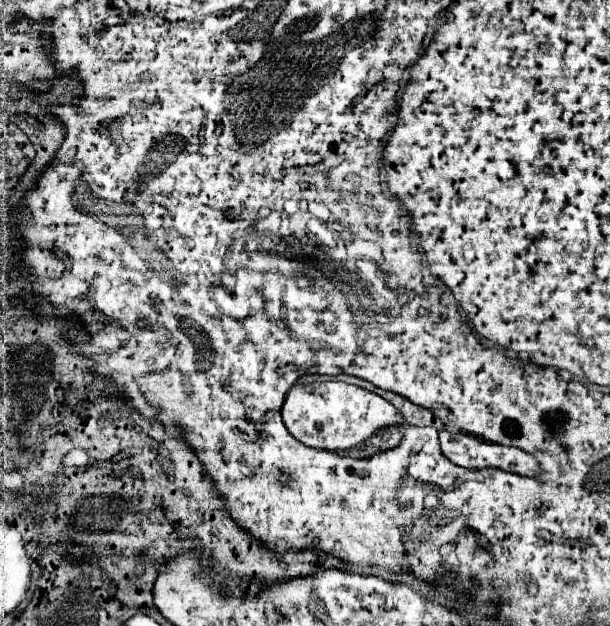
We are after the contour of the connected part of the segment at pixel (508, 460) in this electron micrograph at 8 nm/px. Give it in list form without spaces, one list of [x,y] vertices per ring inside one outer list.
[[[445,427],[443,431],[439,431],[439,447],[441,453],[455,465],[467,467],[467,469],[485,469],[485,467],[497,467],[509,473],[517,473],[517,475],[525,475],[525,477],[539,477],[541,475],[541,465],[537,463],[535,457],[531,457],[529,453],[521,451],[521,449],[513,449],[513,447],[503,447],[503,445],[495,445],[495,443],[485,443],[479,441],[475,437],[469,437],[457,429]]]

